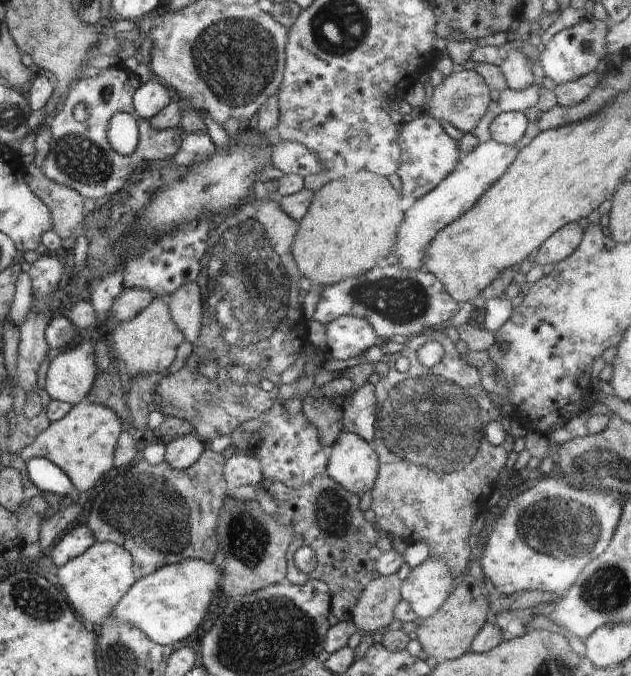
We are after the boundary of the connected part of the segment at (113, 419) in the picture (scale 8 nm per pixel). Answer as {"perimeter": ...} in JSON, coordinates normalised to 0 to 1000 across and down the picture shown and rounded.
{"perimeter":[[[132,593],[116,599],[101,618],[78,626],[32,673],[40,683],[54,676],[74,678],[105,700],[119,722],[136,728],[179,691],[185,651],[195,638],[193,621],[177,604]]]}

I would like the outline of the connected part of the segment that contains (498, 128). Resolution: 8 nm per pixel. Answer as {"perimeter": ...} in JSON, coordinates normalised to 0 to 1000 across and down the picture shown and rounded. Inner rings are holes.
{"perimeter":[[[827,164],[796,166],[777,182],[778,206],[796,213],[815,214],[821,207],[827,207],[837,182]]]}

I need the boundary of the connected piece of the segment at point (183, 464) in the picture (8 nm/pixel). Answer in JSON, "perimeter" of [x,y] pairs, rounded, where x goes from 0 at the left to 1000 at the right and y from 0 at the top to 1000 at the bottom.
{"perimeter":[[[309,642],[285,645],[263,658],[260,682],[273,692],[293,694],[304,689],[326,664],[328,657]]]}

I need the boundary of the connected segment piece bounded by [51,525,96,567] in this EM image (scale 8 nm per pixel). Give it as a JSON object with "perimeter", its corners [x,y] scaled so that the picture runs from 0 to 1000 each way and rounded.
{"perimeter":[[[138,777],[120,778],[87,802],[81,815],[82,831],[97,839],[109,828],[133,820],[149,802],[152,799]]]}

